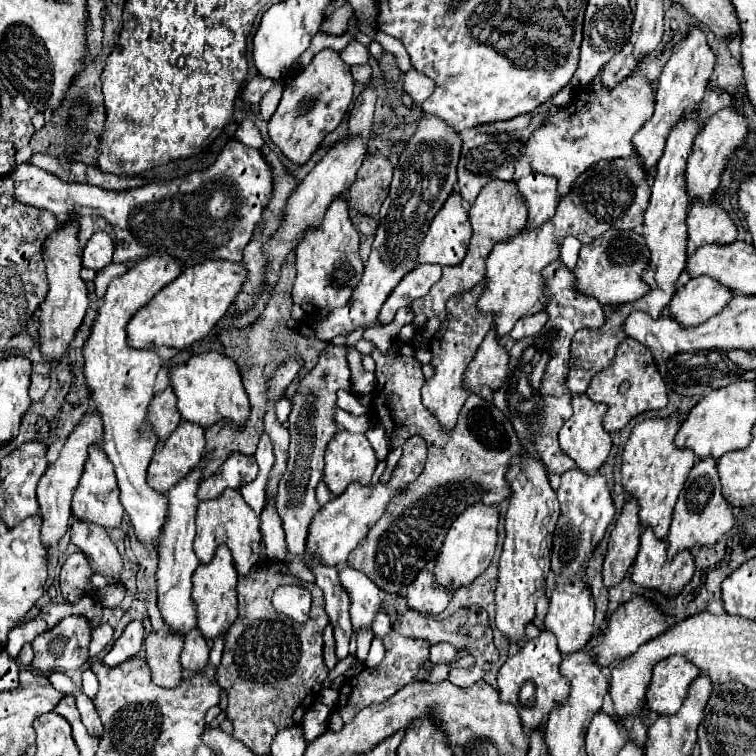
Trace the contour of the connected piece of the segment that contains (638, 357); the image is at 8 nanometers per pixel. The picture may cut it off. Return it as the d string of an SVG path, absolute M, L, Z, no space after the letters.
M626 338L618 346L612 364L592 378L586 396L594 402L608 406L606 416L602 420L602 426L606 432L618 432L634 416L638 416L646 410L660 410L668 404L666 384L658 372L658 366L656 366L650 350L646 346L642 346L640 342L636 342L634 338Z

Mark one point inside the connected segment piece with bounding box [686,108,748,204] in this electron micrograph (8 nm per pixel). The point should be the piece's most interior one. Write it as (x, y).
(725, 132)

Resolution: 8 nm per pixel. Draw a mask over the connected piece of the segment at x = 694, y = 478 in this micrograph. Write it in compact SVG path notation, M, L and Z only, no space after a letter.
M700 460L688 474L684 490L678 496L670 532L668 532L668 556L670 560L682 550L694 550L696 546L716 544L734 526L734 516L730 504L722 500L722 488L716 472L716 460Z

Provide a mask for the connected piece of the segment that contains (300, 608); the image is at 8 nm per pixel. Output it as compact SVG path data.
M278 586L272 596L272 606L276 612L296 620L306 622L311 609L312 596L302 586Z

